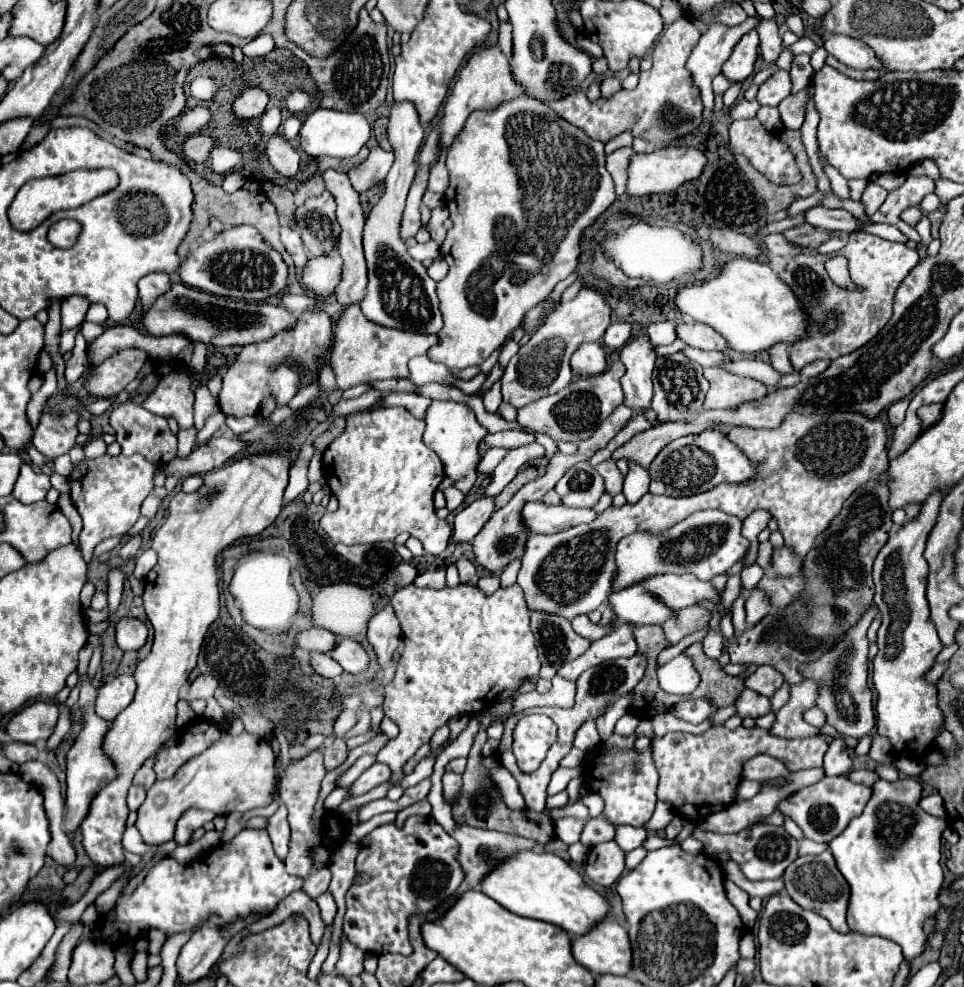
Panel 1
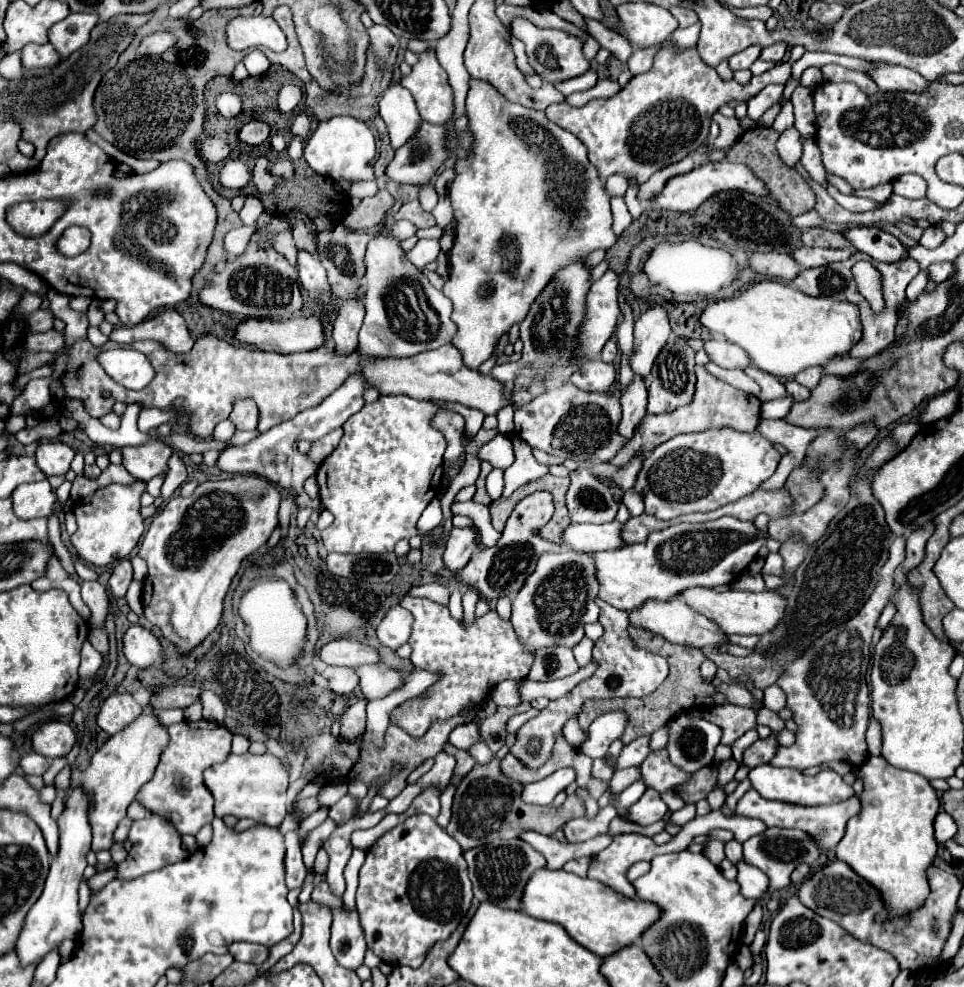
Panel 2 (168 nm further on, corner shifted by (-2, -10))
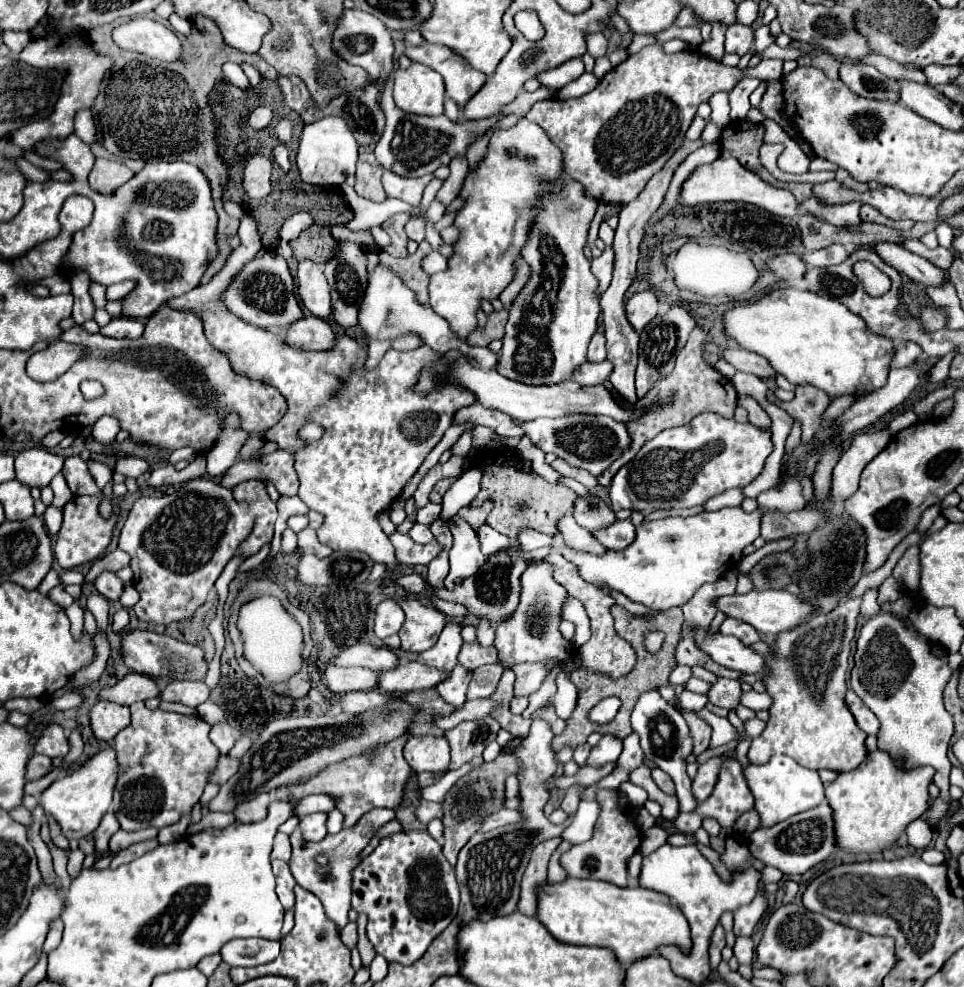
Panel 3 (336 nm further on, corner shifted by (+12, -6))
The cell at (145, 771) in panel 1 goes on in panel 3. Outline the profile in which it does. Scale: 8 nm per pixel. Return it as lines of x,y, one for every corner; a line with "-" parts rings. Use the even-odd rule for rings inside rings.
107,811
107,813
103,815
101,825
99,825
97,831
93,833
99,853
107,853
107,849
109,849
109,839
111,839
111,835
117,833
119,829
121,829
121,827
119,827
119,821
117,821
115,813
113,813
113,811

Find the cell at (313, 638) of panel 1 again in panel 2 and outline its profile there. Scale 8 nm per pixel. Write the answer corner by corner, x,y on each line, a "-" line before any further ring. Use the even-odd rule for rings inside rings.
355,639
331,641
321,647
319,657
327,665
343,665
343,667
359,667
361,663
381,663
381,655
375,647
369,647

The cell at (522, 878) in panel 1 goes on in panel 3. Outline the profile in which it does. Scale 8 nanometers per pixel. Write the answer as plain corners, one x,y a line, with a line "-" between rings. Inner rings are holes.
573,879
563,883
541,883
537,889
537,919
561,941
569,945
611,949
623,965
629,965
659,945
675,943
691,947
689,923
675,903
663,893
643,887
617,887
597,879

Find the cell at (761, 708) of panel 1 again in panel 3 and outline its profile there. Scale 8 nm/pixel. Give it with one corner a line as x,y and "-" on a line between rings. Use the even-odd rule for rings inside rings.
683,711
683,717
689,723
689,729
693,731
693,753
701,755
709,747
711,725
703,721
695,711

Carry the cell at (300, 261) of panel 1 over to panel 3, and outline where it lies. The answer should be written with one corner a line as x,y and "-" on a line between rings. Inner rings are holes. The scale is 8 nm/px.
309,259
299,261
295,279
297,279
297,295
301,297
303,305
317,317
325,319
331,313
331,297
321,265

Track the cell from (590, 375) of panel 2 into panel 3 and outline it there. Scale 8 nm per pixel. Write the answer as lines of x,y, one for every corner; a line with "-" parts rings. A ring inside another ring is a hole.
605,359
601,363
583,363
573,371
573,381
583,383
583,385
601,385
609,373
611,373
613,365

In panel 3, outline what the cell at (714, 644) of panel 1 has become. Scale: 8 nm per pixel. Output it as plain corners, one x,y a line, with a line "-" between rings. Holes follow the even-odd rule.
677,665
671,673
671,683
679,685
679,683
687,683
691,677
691,669
687,665

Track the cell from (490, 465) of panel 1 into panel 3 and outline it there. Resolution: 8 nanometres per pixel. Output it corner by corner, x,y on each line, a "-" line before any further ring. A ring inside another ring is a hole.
429,502
424,508
417,513
416,522
430,525
439,518
442,509
442,504

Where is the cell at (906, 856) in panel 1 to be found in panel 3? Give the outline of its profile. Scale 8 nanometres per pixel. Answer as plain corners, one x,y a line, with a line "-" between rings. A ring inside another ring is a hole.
873,751
867,755
867,759
861,763
861,767
841,773
827,789
827,803
833,809
833,821
835,821
835,845
837,849
851,853
851,855
875,855
875,853
885,853
891,851
893,847
899,847
905,829
911,821
919,819
927,809
929,809
929,791
927,785
931,783
933,769
931,767
919,767
909,773
897,769
889,755
881,751

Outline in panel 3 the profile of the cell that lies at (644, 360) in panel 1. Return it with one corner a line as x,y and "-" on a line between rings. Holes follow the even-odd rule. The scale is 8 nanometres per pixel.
641,291
627,301
627,321
635,331
643,331
657,315
657,297
651,291

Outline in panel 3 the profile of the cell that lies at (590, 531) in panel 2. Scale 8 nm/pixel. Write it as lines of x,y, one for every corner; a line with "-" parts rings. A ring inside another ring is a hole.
631,519
615,521
609,527
593,531
593,537
605,547
605,549
625,549
635,539
635,525

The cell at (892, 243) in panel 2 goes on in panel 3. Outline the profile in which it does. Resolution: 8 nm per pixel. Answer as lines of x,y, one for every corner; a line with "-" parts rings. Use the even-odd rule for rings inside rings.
873,243
871,249
877,251
877,255
887,265
897,269
899,273
905,273
907,277
911,277
917,283
939,285
943,281
943,271
941,269
937,269
927,259
907,251
903,245
897,245
897,243

